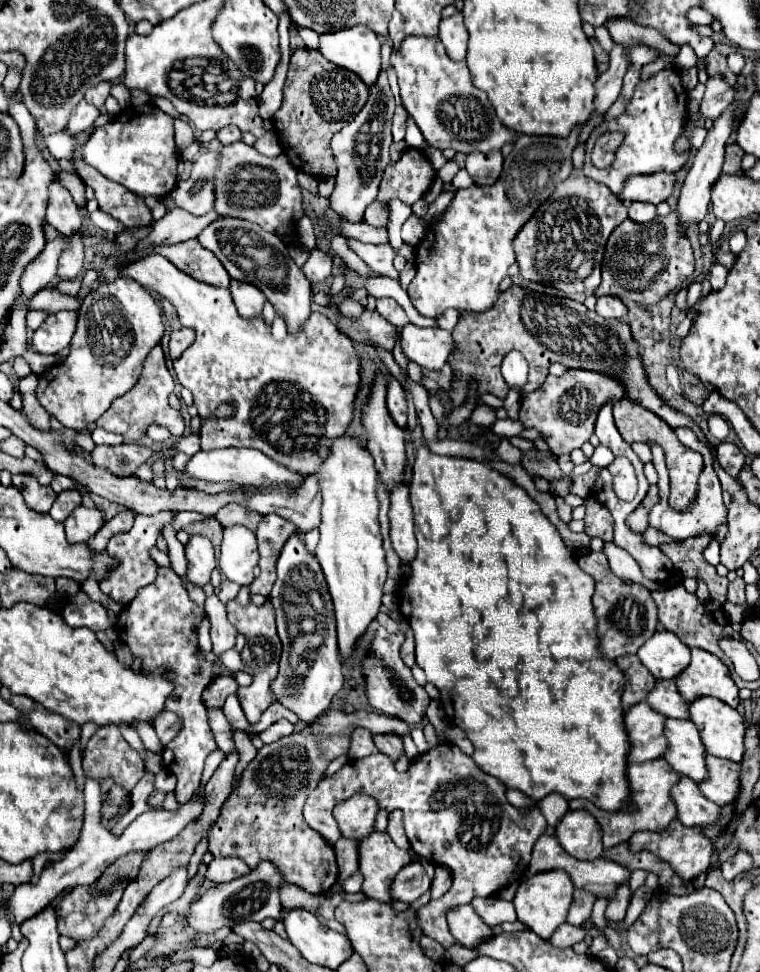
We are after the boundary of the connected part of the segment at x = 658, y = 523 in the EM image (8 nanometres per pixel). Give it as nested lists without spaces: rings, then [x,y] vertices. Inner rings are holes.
[[[693,434],[693,450],[701,452],[703,458],[705,458],[705,468],[703,468],[703,474],[699,478],[699,492],[697,492],[697,498],[695,498],[695,504],[691,508],[687,508],[687,512],[675,512],[669,504],[667,504],[667,494],[669,494],[669,478],[667,474],[659,474],[659,494],[661,494],[661,500],[651,508],[649,512],[649,526],[655,526],[659,528],[661,532],[665,532],[667,536],[675,538],[675,540],[685,540],[689,536],[697,536],[697,534],[703,534],[703,532],[709,532],[709,534],[715,534],[717,532],[717,526],[725,520],[727,516],[727,508],[723,504],[723,498],[721,498],[721,482],[715,474],[715,468],[713,468],[713,444],[711,442],[703,442],[699,440],[695,434]]]

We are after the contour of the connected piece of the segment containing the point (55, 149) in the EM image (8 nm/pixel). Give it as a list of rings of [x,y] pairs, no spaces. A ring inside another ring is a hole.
[[[155,104],[131,106],[123,110],[117,120],[109,120],[101,128],[97,128],[85,144],[77,144],[71,134],[57,132],[45,138],[49,152],[55,158],[83,158],[89,166],[97,168],[105,178],[121,182],[137,196],[159,196],[169,194],[177,184],[177,164],[179,150],[175,146],[175,130],[173,120]]]

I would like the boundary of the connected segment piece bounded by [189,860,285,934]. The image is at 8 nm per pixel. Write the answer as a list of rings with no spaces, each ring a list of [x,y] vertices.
[[[271,860],[259,862],[249,874],[235,878],[229,884],[215,884],[209,888],[197,902],[191,904],[189,910],[189,924],[195,932],[213,932],[221,926],[233,926],[235,922],[255,920],[261,922],[265,918],[279,918],[281,914],[281,900],[279,900],[279,886],[283,884],[283,874]]]

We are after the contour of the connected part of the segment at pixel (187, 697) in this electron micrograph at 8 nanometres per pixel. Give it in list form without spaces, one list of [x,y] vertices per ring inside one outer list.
[[[159,568],[159,576],[153,584],[141,588],[133,602],[129,602],[117,620],[117,634],[123,644],[129,646],[135,658],[141,658],[143,670],[167,668],[165,678],[173,682],[173,692],[165,702],[165,710],[175,712],[181,720],[181,730],[163,750],[163,764],[169,772],[177,776],[175,796],[179,804],[189,802],[193,792],[197,792],[205,758],[217,748],[213,732],[207,724],[207,710],[201,702],[201,694],[219,670],[207,662],[197,644],[197,626],[205,618],[203,610],[189,600],[187,590],[183,588],[179,576],[169,568]]]

